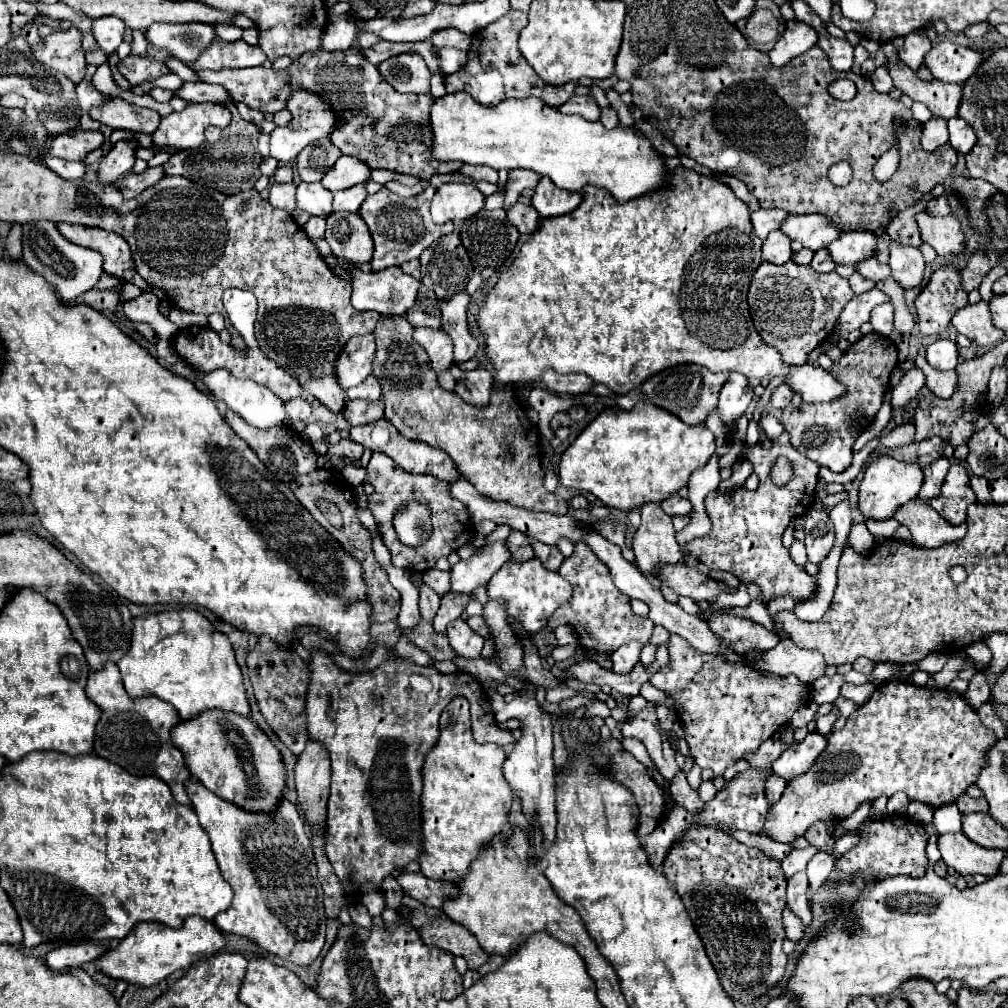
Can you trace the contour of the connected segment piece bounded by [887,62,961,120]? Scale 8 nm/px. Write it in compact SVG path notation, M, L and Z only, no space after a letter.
M903 62L887 64L895 88L907 94L915 102L923 102L935 118L953 118L959 110L959 84L943 84L939 80L923 82L911 68Z

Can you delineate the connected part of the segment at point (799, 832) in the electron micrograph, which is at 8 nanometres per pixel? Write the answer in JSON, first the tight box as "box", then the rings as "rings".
{"box":[761,680,993,844],"rings":[[[889,680],[887,684],[879,684],[875,688],[869,702],[857,708],[841,730],[833,730],[831,738],[827,740],[827,748],[815,766],[807,774],[795,778],[795,782],[787,782],[781,800],[769,808],[767,828],[761,834],[783,844],[791,844],[795,838],[803,836],[803,832],[807,832],[815,820],[823,820],[823,816],[847,818],[859,808],[861,802],[871,802],[883,794],[893,796],[895,792],[905,792],[911,800],[929,804],[933,808],[951,804],[971,784],[975,784],[983,768],[985,750],[991,748],[993,742],[993,730],[981,724],[977,712],[971,710],[961,694]]]}

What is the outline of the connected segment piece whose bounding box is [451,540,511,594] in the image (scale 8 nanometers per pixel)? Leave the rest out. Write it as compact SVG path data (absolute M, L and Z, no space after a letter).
M495 542L491 546L479 548L471 558L459 560L451 568L451 592L471 594L475 588L485 586L487 580L505 564L511 556L507 556L505 542Z

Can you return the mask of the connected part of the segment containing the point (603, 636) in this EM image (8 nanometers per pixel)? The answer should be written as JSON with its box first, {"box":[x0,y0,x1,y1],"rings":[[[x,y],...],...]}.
{"box":[549,544,653,652],"rings":[[[575,544],[575,552],[565,558],[559,566],[559,574],[571,582],[573,586],[573,598],[569,600],[567,606],[561,606],[549,620],[549,628],[557,628],[561,624],[569,624],[575,628],[579,636],[579,644],[587,650],[597,650],[597,652],[615,652],[623,644],[637,640],[641,644],[647,644],[651,634],[653,634],[653,624],[649,618],[635,616],[631,610],[631,598],[625,596],[623,592],[617,590],[617,586],[611,580],[609,568],[585,546],[585,544]]]}

